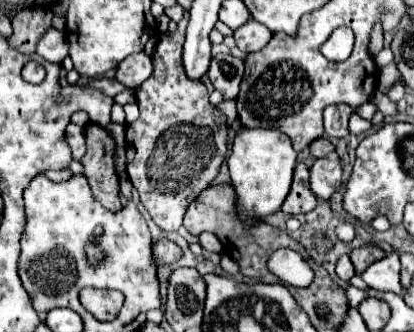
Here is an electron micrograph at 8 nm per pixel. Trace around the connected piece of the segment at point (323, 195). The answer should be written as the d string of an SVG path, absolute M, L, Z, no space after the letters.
M329 153L327 157L315 159L311 167L311 191L321 199L329 201L335 189L341 185L341 163L337 153Z

